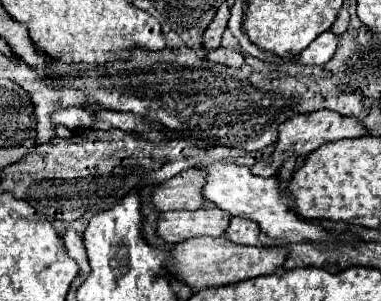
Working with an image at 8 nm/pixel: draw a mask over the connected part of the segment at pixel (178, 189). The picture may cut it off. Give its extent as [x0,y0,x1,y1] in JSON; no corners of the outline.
[151,170,205,212]

